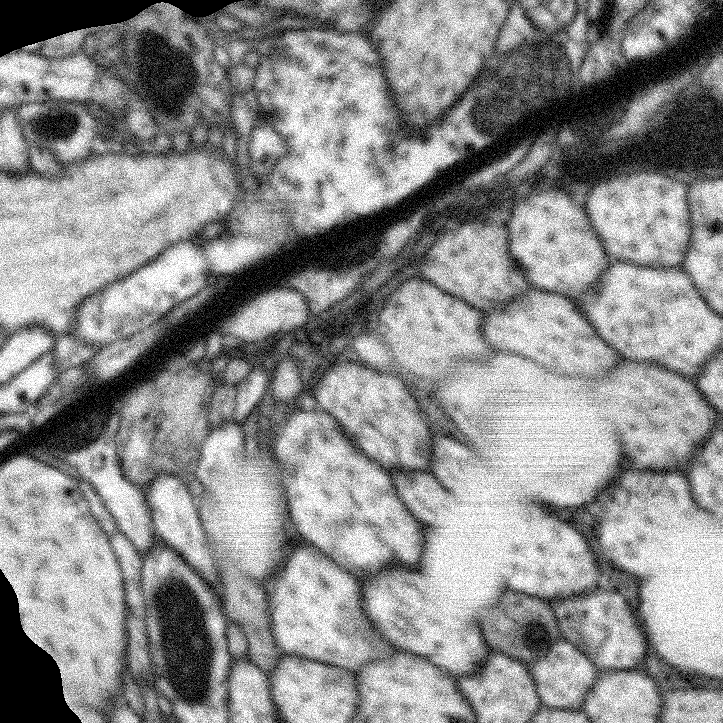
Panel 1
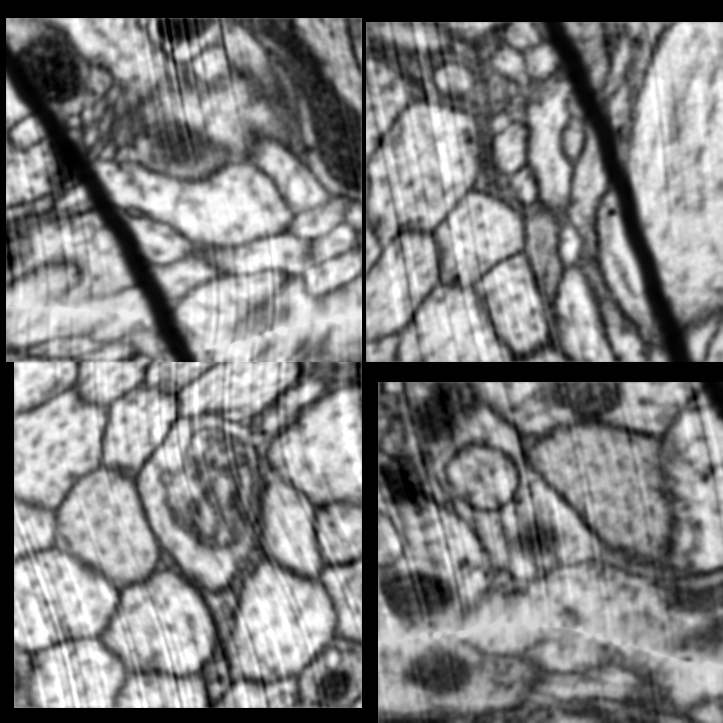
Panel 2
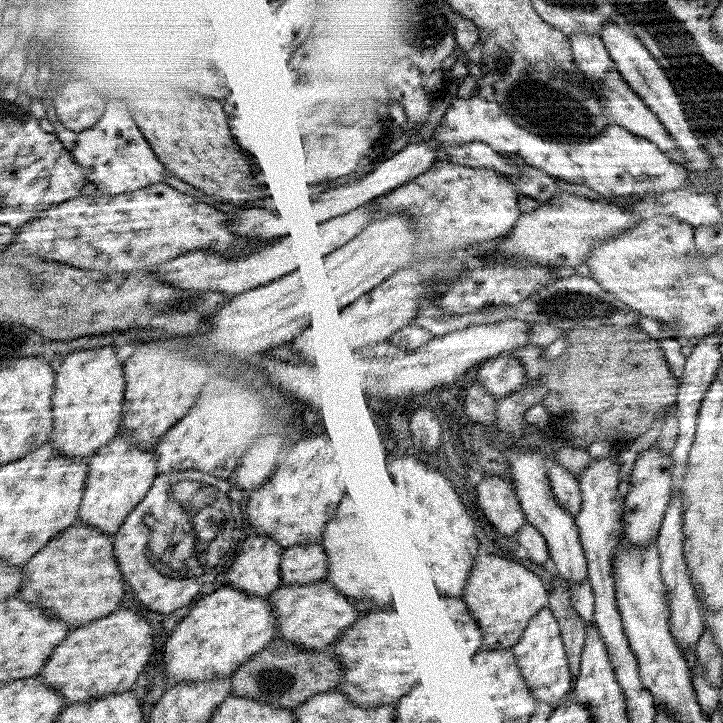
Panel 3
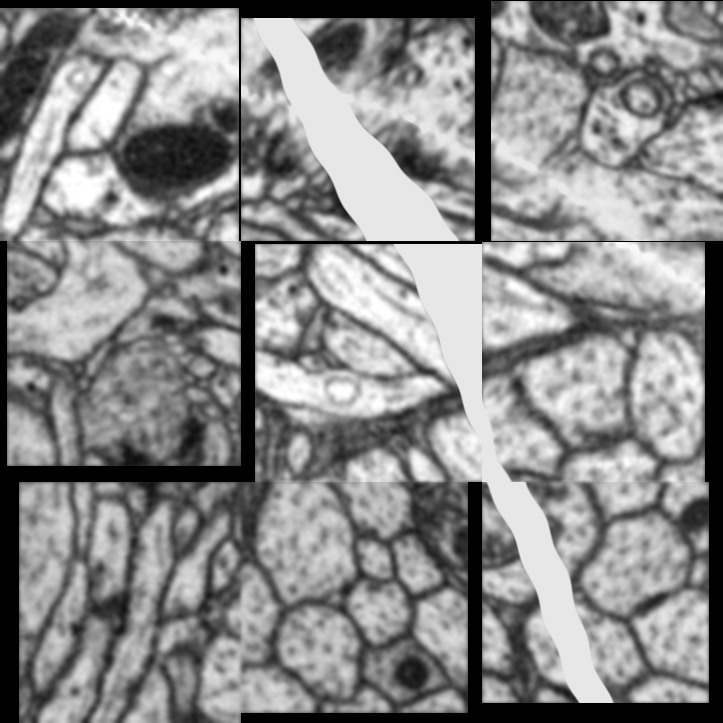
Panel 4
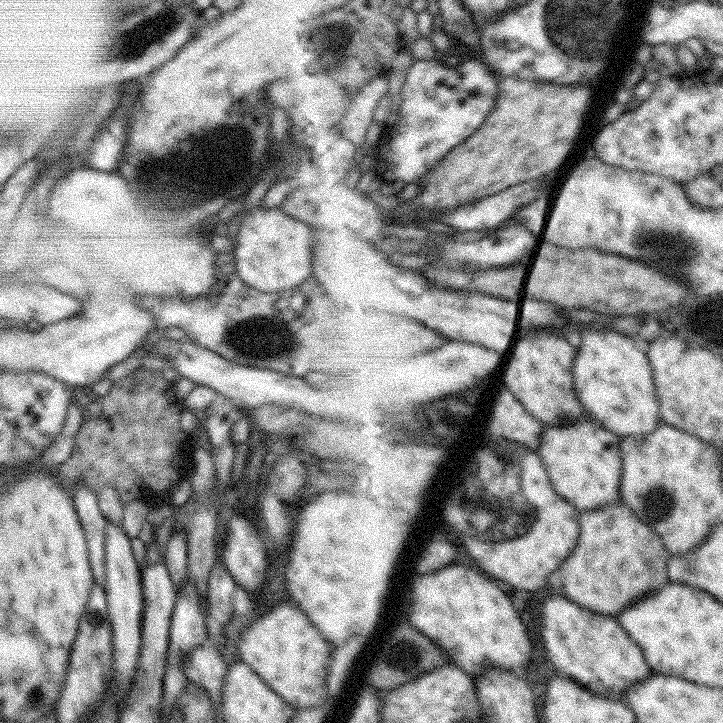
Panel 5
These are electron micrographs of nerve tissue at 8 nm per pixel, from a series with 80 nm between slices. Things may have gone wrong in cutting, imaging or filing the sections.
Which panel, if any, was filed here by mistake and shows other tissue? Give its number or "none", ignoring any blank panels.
none

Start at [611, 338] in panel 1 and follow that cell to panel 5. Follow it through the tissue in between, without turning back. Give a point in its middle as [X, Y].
[676, 482]

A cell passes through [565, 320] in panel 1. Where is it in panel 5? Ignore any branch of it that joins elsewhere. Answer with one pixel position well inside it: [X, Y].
[585, 461]

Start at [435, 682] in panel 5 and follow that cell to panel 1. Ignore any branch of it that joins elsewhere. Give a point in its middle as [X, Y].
[566, 677]

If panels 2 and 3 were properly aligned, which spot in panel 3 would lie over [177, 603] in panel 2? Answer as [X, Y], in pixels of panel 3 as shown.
[134, 623]

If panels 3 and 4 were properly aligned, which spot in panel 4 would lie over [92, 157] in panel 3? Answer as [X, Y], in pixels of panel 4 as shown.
[634, 140]

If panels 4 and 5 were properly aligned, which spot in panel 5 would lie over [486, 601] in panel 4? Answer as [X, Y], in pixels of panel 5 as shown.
[488, 581]

